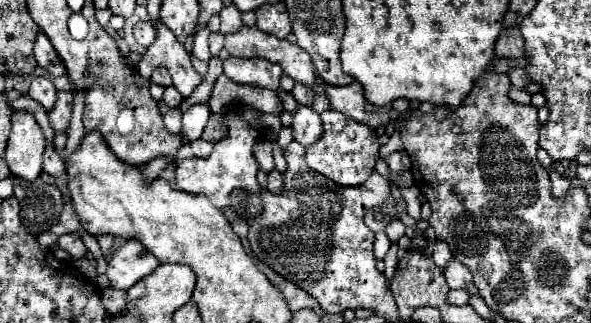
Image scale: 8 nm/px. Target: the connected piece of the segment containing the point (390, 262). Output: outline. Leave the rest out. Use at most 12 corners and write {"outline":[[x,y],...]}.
{"outline":[[391,243],[390,249],[383,261],[387,285],[397,269],[399,247],[397,243]]}

